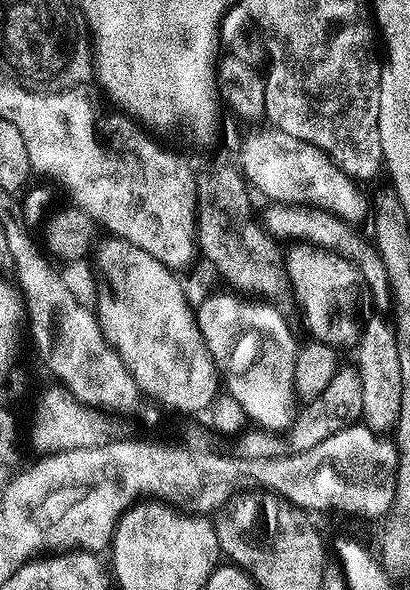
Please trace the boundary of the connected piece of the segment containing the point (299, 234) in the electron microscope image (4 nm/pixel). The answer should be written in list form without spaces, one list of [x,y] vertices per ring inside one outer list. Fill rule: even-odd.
[[[269,202],[264,205],[265,213],[260,213],[259,220],[266,232],[278,242],[291,240],[300,244],[312,244],[323,250],[333,251],[351,262],[361,271],[361,278],[366,289],[373,291],[373,304],[377,308],[388,309],[391,301],[389,298],[389,283],[387,270],[383,270],[383,258],[377,252],[377,245],[368,235],[360,236],[358,229],[346,220],[340,220],[322,208],[310,208],[308,204],[278,204]]]

